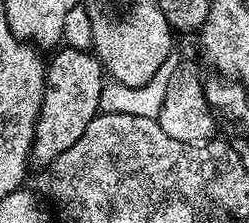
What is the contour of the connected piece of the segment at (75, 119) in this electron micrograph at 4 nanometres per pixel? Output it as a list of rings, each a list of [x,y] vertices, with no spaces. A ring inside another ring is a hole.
[[[62,46],[54,50],[52,55],[53,60],[48,60],[45,73],[48,90],[33,134],[32,154],[36,158],[38,155],[45,165],[52,163],[59,153],[71,149],[71,145],[83,137],[83,129],[87,129],[87,125],[91,125],[100,112],[99,97],[103,86],[103,68],[92,50],[80,51]]]

